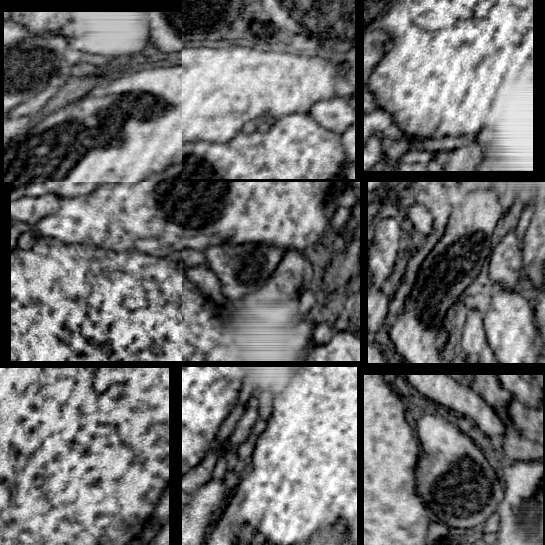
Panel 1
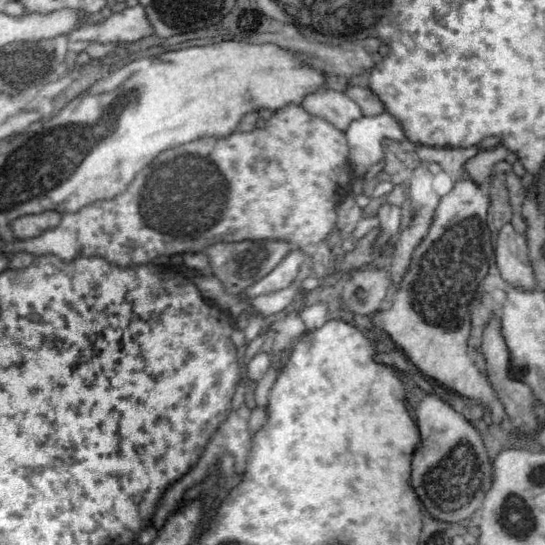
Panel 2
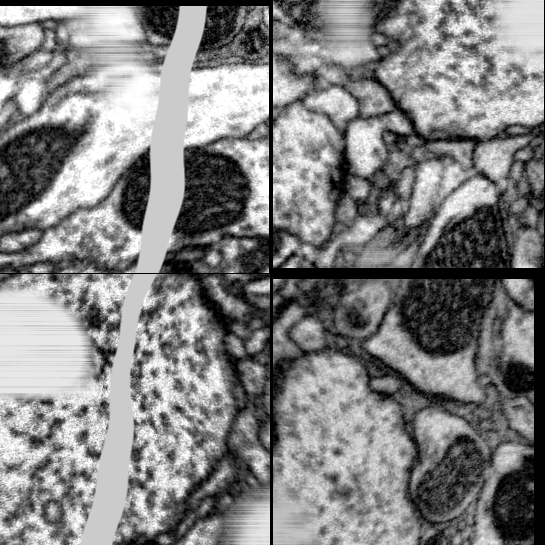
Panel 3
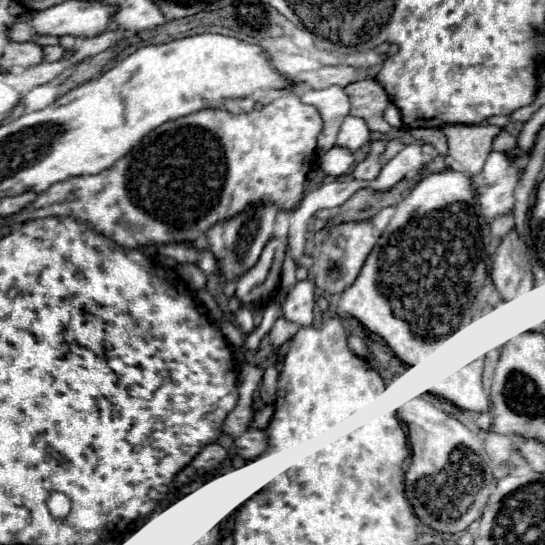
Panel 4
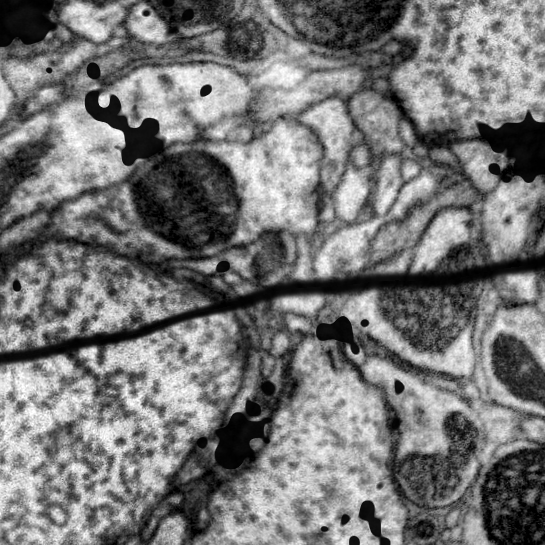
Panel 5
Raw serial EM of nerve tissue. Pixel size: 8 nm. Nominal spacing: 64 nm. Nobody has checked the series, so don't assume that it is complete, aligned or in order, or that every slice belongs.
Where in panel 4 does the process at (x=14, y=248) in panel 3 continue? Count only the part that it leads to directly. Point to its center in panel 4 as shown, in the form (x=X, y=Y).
(x=10, y=206)

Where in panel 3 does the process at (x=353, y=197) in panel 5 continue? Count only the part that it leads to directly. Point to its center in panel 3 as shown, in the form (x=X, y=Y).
(x=359, y=189)

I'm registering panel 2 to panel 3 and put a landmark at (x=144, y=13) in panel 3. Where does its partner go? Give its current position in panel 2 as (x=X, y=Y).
(x=157, y=6)

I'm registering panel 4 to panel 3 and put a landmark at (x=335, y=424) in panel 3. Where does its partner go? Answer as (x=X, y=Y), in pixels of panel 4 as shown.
(x=324, y=390)

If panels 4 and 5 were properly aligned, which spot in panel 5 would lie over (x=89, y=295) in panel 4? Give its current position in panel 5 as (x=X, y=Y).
(x=107, y=317)

